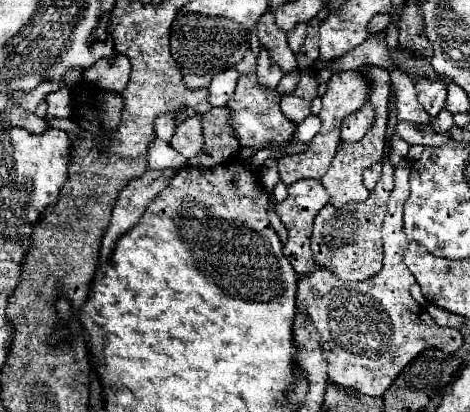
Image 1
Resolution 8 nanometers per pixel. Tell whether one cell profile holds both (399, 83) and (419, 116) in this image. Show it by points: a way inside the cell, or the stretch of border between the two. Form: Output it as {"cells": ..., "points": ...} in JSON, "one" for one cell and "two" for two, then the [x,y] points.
{"cells":"one","points":[[412,105],[405,113]]}

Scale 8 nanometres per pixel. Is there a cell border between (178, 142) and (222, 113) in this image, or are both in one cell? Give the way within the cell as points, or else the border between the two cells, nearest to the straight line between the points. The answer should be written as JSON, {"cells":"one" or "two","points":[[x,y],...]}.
{"cells":"two","points":[[191,161],[192,158],[199,156],[203,152],[203,149],[205,148],[205,136],[202,126],[202,114]]}

